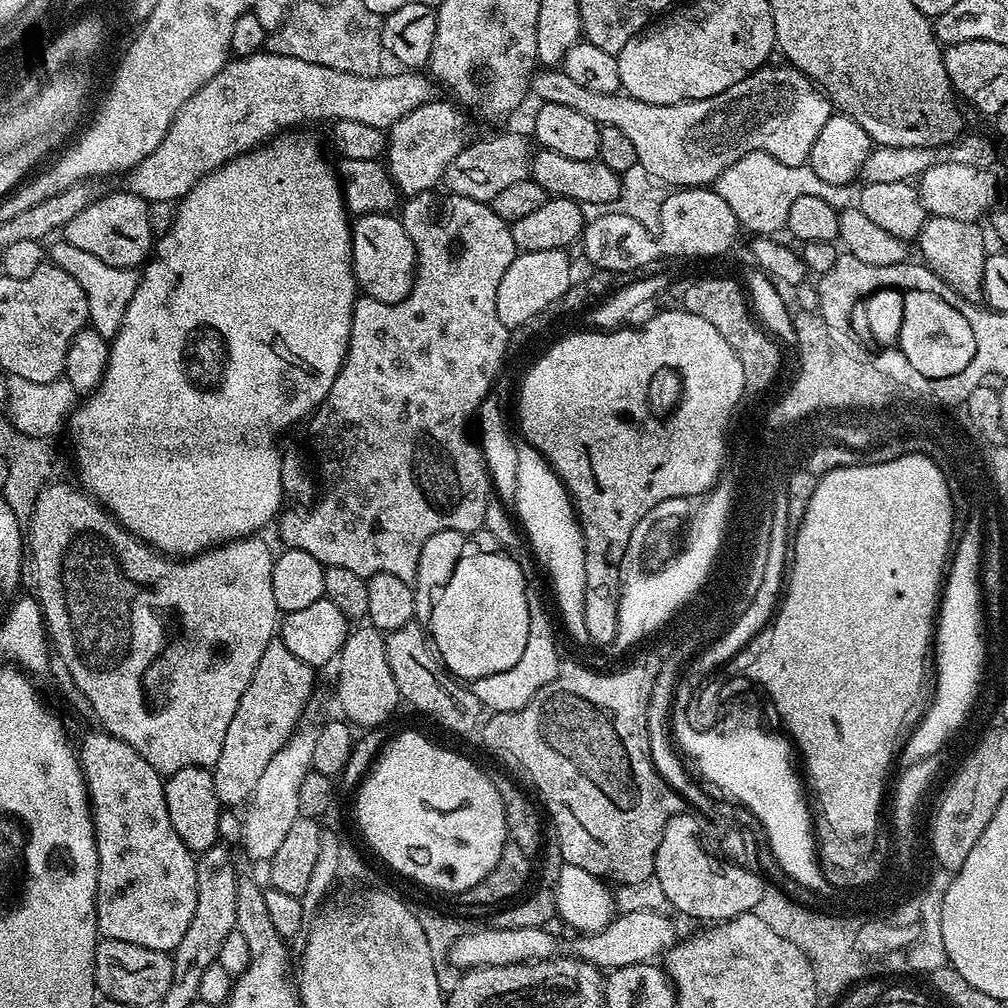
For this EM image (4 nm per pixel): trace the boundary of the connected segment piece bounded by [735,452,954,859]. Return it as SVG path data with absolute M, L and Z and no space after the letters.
M911 452L908 456L902 458L894 458L890 462L882 462L881 464L855 464L849 468L835 468L829 472L825 472L824 476L817 482L814 494L810 498L810 502L804 511L804 519L800 521L794 532L794 543L790 548L790 571L786 576L786 587L782 592L782 599L779 601L778 607L766 627L759 632L751 642L736 655L737 667L747 672L749 675L756 676L756 680L764 680L764 684L768 684L768 692L772 692L772 696L776 696L776 704L780 704L780 712L784 712L784 720L788 720L788 724L792 724L792 732L796 732L796 740L800 740L800 744L804 744L802 749L802 763L804 763L803 771L806 773L808 784L814 787L819 793L819 804L822 805L822 814L818 817L819 832L822 838L827 838L832 843L833 849L839 850L845 859L851 855L867 847L870 843L870 832L872 830L872 820L876 816L876 800L878 798L878 785L882 782L884 776L884 752L892 752L892 744L894 738L898 737L898 725L906 720L906 710L908 704L912 704L912 696L916 696L916 684L921 678L921 661L923 657L923 646L928 641L928 625L932 622L932 596L936 596L936 576L940 576L940 560L945 560L950 555L950 549L954 544L954 532L952 536L952 528L954 529L954 505L952 502L952 492L948 488L946 478L942 474L939 466L928 456L923 456L920 452Z

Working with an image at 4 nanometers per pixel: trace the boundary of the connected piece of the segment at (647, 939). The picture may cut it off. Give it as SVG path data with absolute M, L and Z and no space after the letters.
M620 912L613 915L611 922L602 930L577 935L571 951L577 960L585 960L601 970L611 970L631 964L646 964L663 957L668 949L677 943L676 928L670 921L672 920L662 913Z

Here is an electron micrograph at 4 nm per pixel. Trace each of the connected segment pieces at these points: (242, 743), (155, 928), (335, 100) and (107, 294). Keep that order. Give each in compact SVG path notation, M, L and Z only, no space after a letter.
M274 638L266 646L266 650L262 650L262 659L254 670L254 678L250 678L250 686L246 686L246 694L242 694L242 702L238 702L238 710L234 710L234 718L230 718L230 726L226 729L226 738L222 742L222 754L218 754L218 762L210 770L214 794L221 805L243 805L252 795L254 786L258 786L258 778L262 778L262 770L266 770L270 758L274 758L274 754L282 750L282 746L305 719L304 711L308 708L308 699L312 696L316 676L314 669L302 662L302 658L294 658L294 654L290 654L290 650L286 650L286 646L278 638Z
M95 730L96 732L88 732L81 738L80 744L78 740L78 755L80 757L80 769L84 771L84 781L88 787L88 799L92 805L92 821L94 822L94 834L96 835L96 850L98 852L98 886L96 887L96 926L99 935L105 940L117 940L118 942L136 943L140 947L146 947L150 950L173 953L176 951L178 942L182 942L182 937L186 934L186 929L190 927L190 918L194 918L194 906L198 906L198 878L196 877L197 857L182 842L182 838L178 838L174 826L170 826L170 814L166 810L166 794L164 793L164 780L161 773L154 770L154 766L150 766L150 762L146 762L146 758L142 758L142 754L138 754L138 750L134 750L130 746L126 746L126 742L122 742L118 738L114 738L106 731Z
M267 50L232 58L222 70L218 70L218 74L214 74L214 78L210 78L210 82L206 82L206 86L202 86L202 90L188 99L182 110L178 110L174 122L170 122L170 130L166 130L162 142L158 142L158 150L142 158L142 162L138 162L127 173L126 188L149 204L179 202L206 174L222 167L235 156L243 156L259 147L274 136L277 130L303 125L300 124L303 120L320 119L327 122L366 122L366 126L387 130L394 122L398 122L398 118L410 114L410 110L418 110L418 106L428 104L437 92L437 85L420 70L396 70L393 76L355 76L337 68L302 62L302 58L290 58Z
M63 238L54 240L51 241L52 248L50 244L47 249L47 259L54 266L58 266L58 270L66 270L66 274L70 274L70 278L74 278L78 286L82 286L86 294L88 324L94 330L98 330L102 338L111 341L112 337L118 334L122 318L126 314L126 306L130 306L130 298L134 298L134 290L140 284L137 269L106 266L102 258L94 258L94 254L81 250L79 246L70 246L70 242L66 242Z

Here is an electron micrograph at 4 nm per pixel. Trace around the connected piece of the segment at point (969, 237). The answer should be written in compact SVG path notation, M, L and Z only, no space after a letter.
M928 216L918 237L923 263L947 282L954 291L970 303L979 305L984 299L982 270L990 251L984 245L984 232L977 222L962 222L958 218Z

